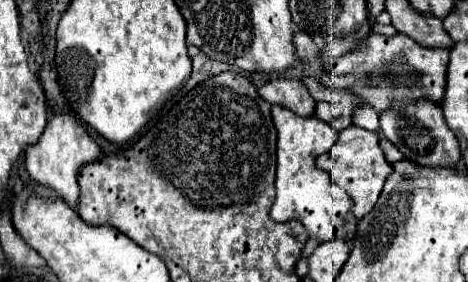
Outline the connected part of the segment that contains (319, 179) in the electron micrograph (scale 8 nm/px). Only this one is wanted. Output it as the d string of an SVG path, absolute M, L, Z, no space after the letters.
M273 105L273 121L279 133L279 141L277 141L277 177L275 177L277 195L269 213L271 219L275 221L297 219L305 227L309 239L315 239L319 243L331 241L335 237L347 239L345 217L351 213L353 203L341 187L333 185L333 181L325 171L315 167L315 159L333 147L337 133L329 123L323 123L317 117L303 119L279 105Z

